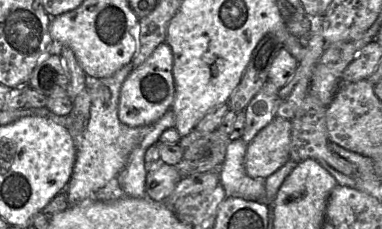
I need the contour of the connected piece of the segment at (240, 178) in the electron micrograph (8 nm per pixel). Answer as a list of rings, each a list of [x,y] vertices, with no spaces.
[[[241,138],[229,142],[225,161],[219,170],[220,184],[227,196],[273,204],[283,182],[298,163],[288,160],[267,178],[251,178],[244,165],[247,147]]]

